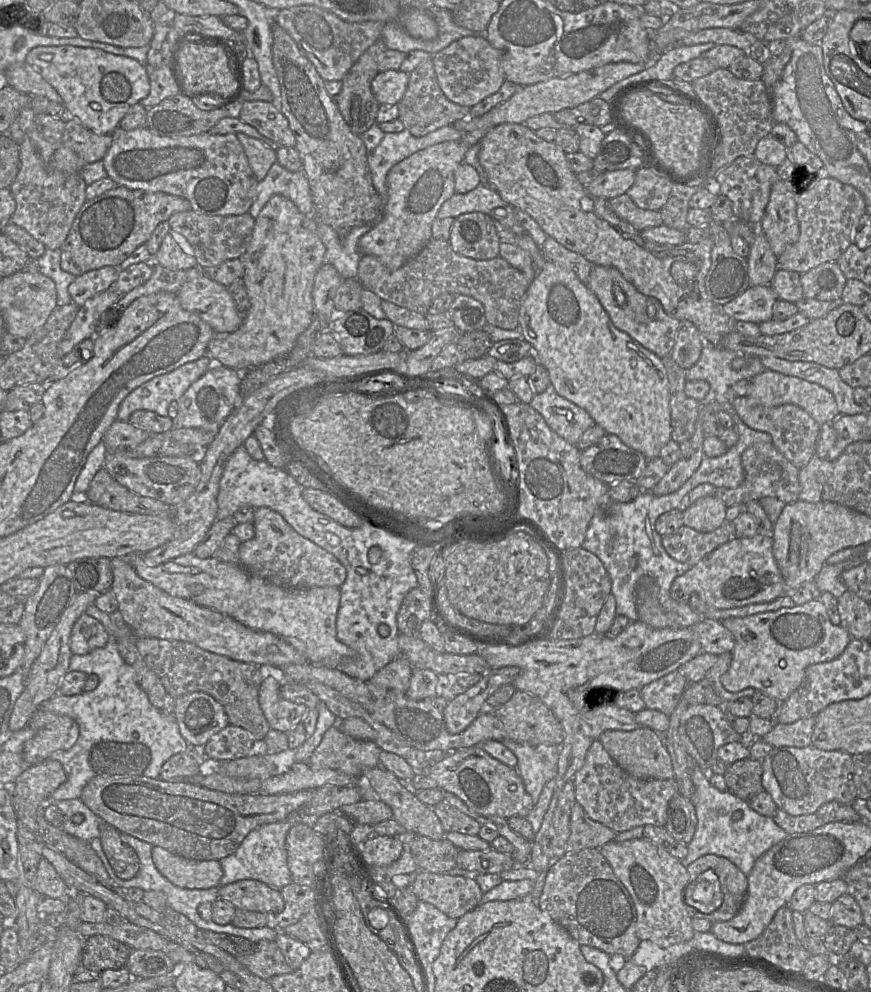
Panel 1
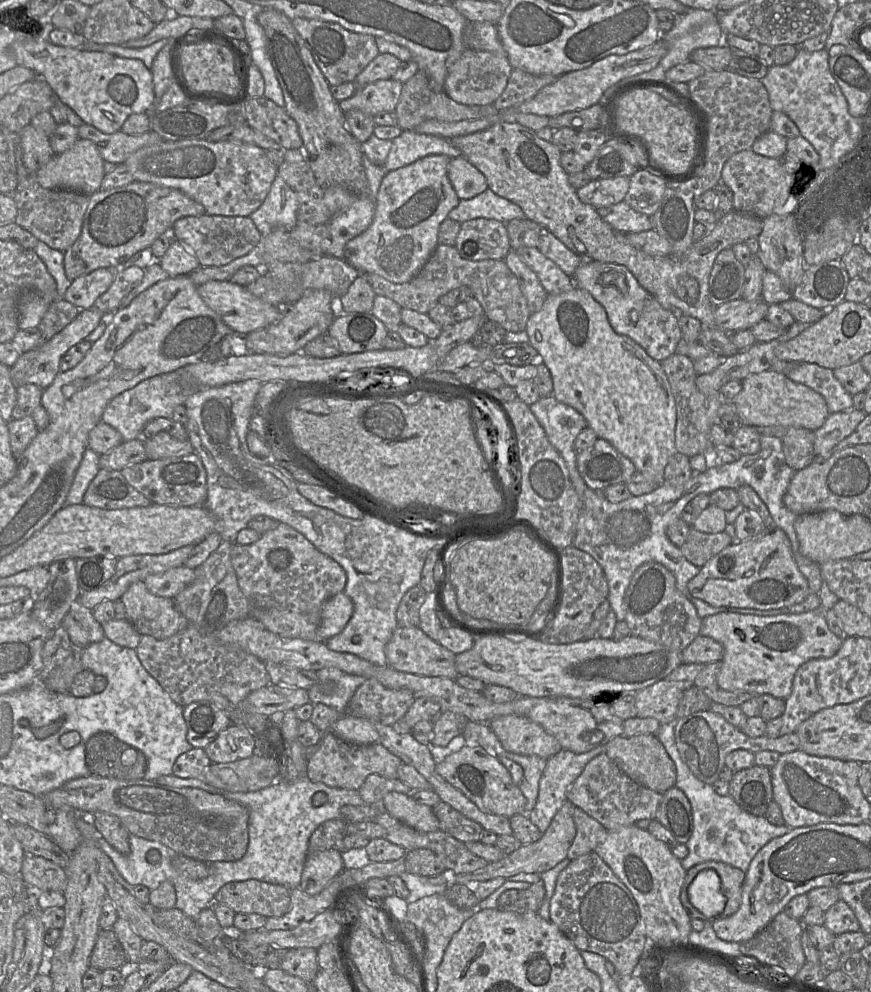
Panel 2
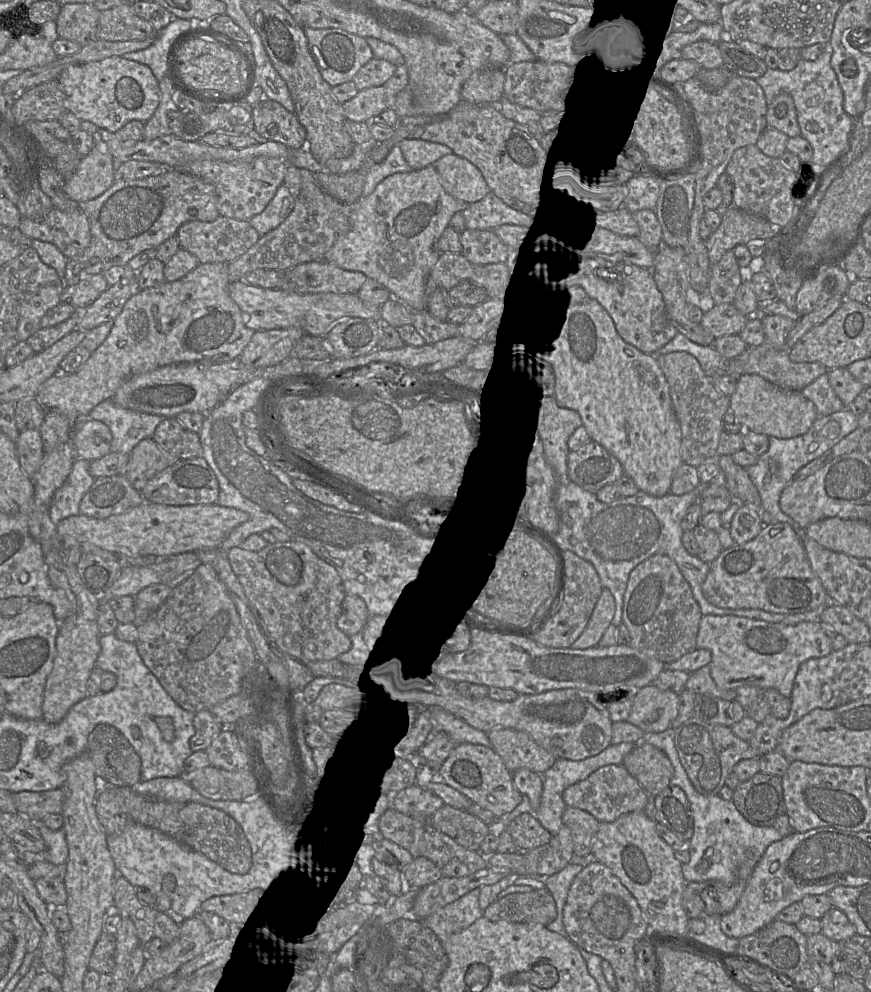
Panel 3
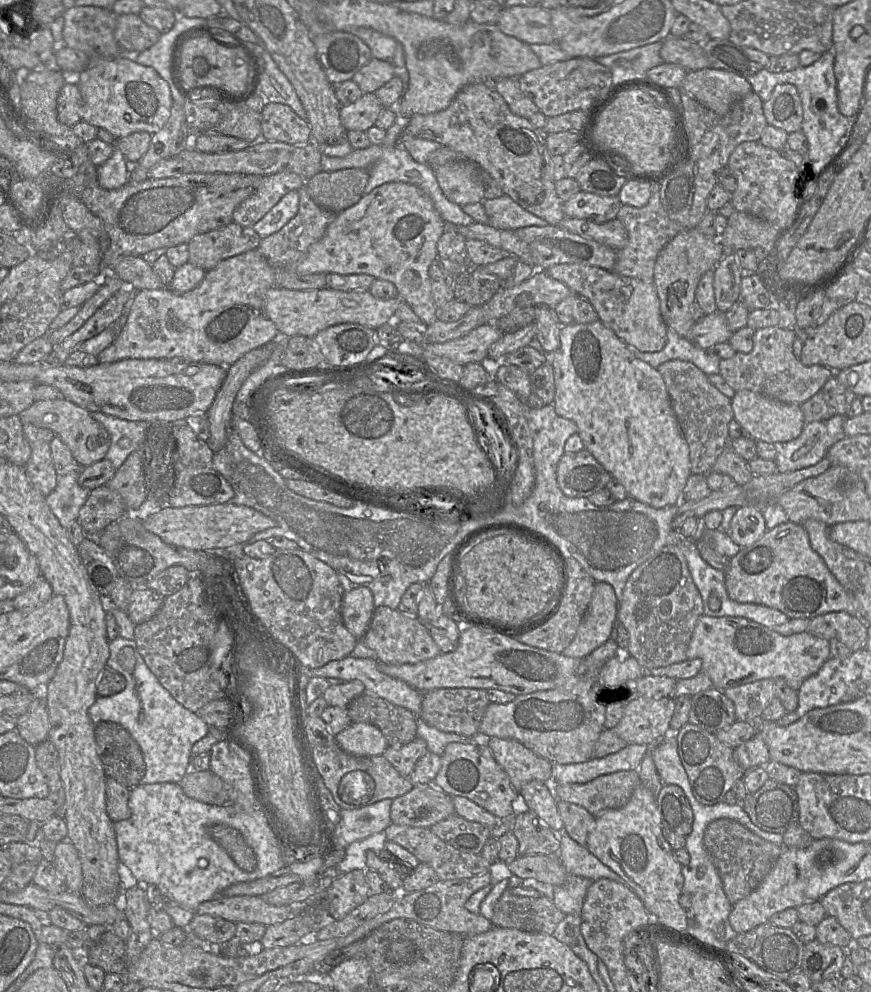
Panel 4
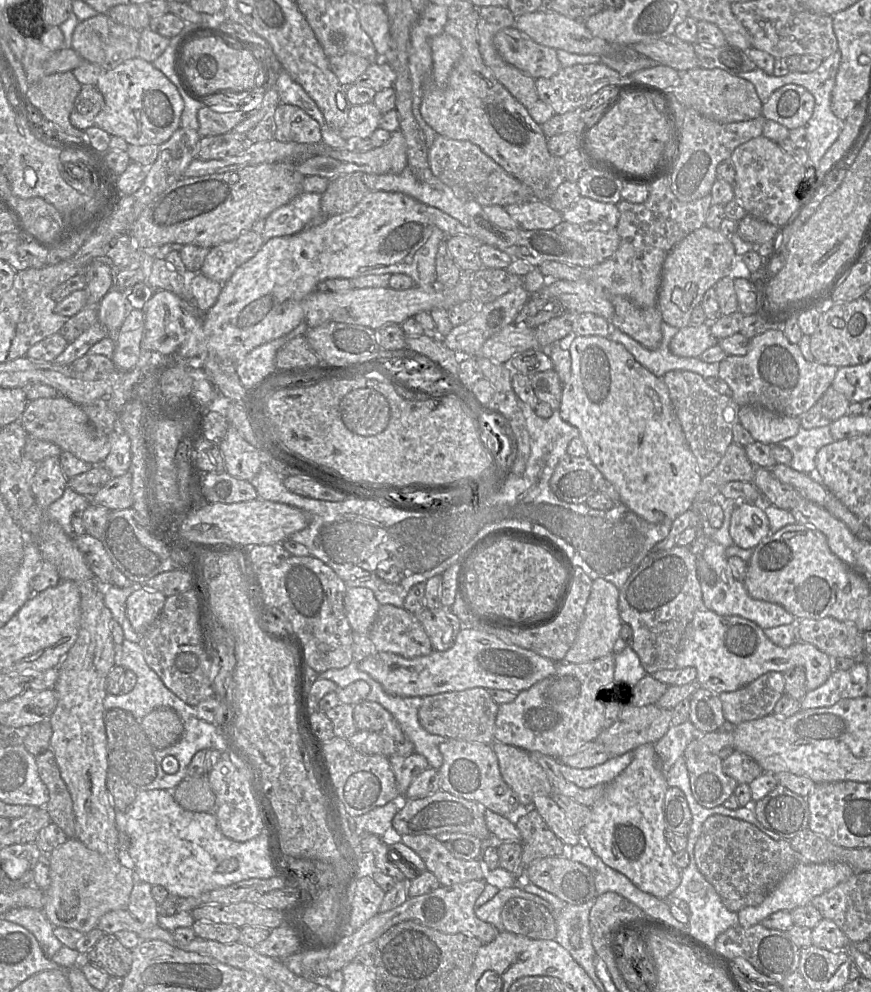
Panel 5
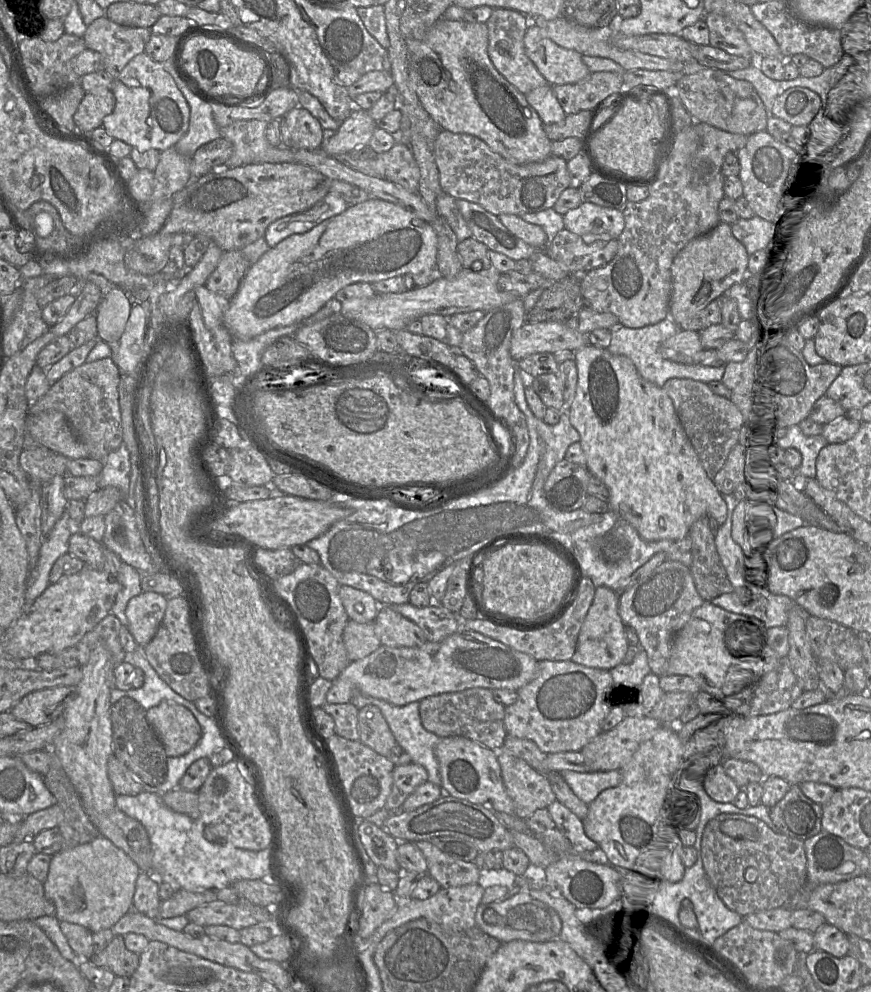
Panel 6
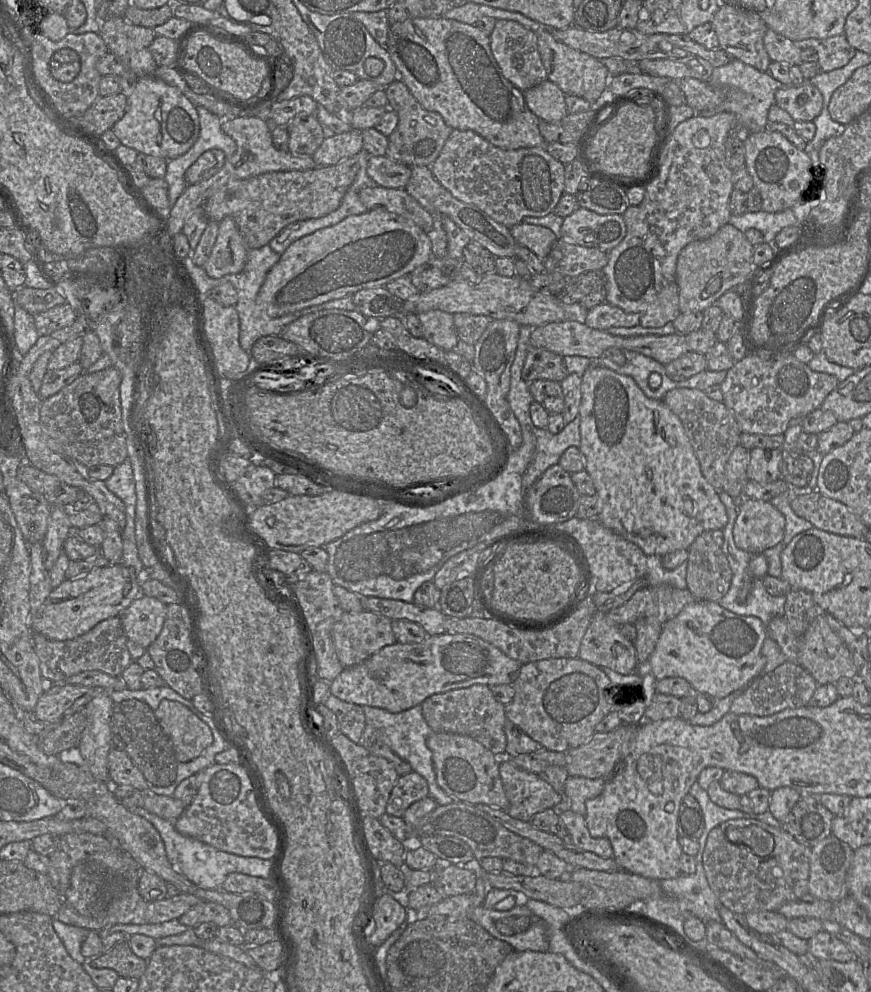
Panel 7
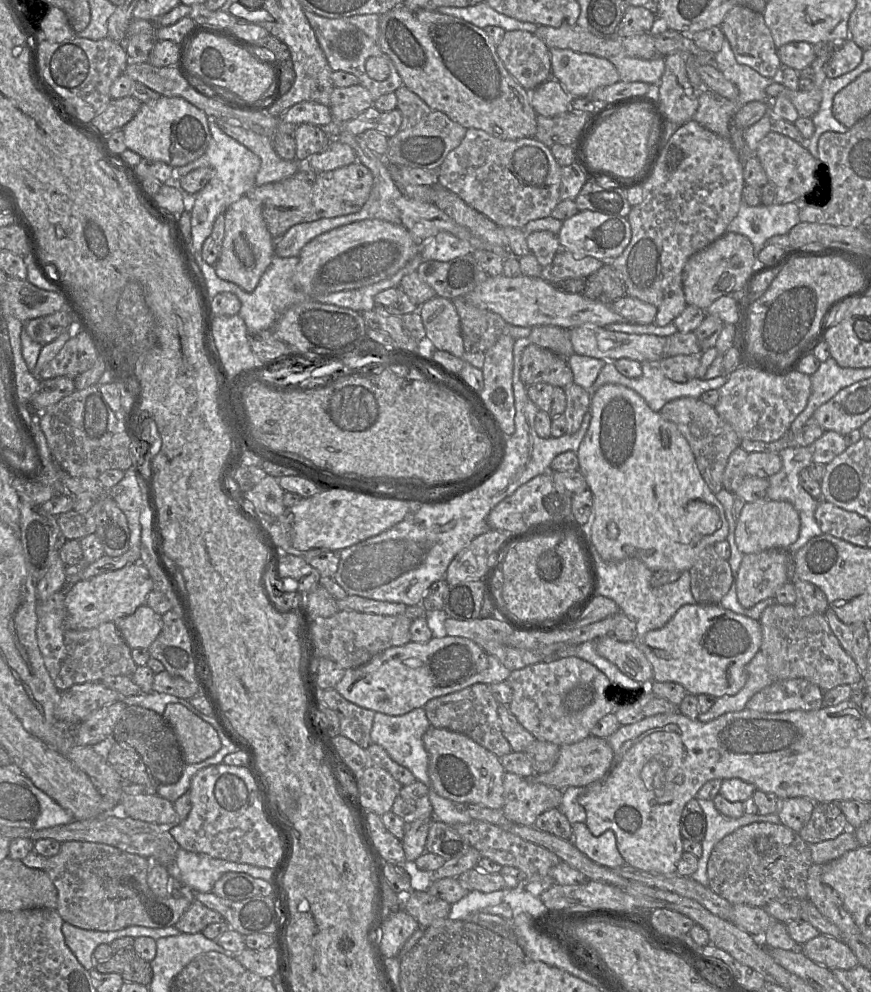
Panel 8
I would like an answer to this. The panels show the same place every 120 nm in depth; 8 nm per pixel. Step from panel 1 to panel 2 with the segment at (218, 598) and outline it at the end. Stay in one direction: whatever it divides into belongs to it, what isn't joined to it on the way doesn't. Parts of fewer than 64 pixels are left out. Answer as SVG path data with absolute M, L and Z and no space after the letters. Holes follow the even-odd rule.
M182 565L163 573L149 575L144 582L152 594L173 599L193 582L195 579L194 570ZM344 592L329 598L322 607L321 623L317 629L317 641L326 642L342 632L354 611L352 599Z

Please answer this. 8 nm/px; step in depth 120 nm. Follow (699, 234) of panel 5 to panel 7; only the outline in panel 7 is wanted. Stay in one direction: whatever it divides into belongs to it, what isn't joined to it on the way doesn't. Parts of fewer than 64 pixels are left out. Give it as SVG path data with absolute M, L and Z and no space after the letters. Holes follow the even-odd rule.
M730 223L710 237L684 246L676 262L680 313L703 312L733 286L746 282L754 268L753 250L745 234Z

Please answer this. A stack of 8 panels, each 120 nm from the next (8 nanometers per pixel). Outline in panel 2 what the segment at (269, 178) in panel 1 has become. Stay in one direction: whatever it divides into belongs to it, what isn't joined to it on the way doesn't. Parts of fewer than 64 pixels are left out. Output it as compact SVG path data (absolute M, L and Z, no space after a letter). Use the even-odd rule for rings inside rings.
M277 174L266 199L250 218L262 236L267 236L275 228L291 230L297 222L298 209L296 192Z

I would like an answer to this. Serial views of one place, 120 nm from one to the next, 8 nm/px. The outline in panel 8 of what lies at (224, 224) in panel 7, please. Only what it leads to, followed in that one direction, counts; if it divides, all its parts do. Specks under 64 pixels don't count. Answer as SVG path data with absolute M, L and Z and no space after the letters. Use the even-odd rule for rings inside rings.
M246 195L231 204L224 216L225 235L220 257L214 265L215 272L219 278L252 292L275 255L275 239L266 226L259 203Z

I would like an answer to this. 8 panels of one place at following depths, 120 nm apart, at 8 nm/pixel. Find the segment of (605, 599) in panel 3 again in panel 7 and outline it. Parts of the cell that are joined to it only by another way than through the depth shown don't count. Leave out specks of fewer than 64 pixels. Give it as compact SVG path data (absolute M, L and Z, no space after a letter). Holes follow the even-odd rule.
M596 611L582 638L578 658L622 675L635 673L636 649L611 622L607 613Z

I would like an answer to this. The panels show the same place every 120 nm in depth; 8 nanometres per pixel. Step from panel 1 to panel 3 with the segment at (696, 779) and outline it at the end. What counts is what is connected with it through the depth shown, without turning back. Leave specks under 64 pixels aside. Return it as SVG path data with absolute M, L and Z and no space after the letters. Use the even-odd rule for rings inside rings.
M669 727L663 732L647 734L647 736L644 738L644 741L642 742L647 742L655 746L667 755L674 769L674 774L670 780L670 785L680 787L685 792L691 806L694 820L694 832L690 840L686 842L686 848L690 852L690 860L689 862L682 864L682 873L684 879L687 882L702 882L707 880L713 880L719 881L723 885L732 885L738 880L738 859L742 858L742 853L746 852L746 850L750 850L751 852L755 852L758 857L762 857L766 848L771 843L781 840L783 838L783 835L774 826L757 826L750 823L739 812L732 800L725 800L719 795L703 795L699 793L694 788L680 761L675 747L674 736L675 729ZM702 858L706 860L711 859L711 863L706 869L703 869L701 867Z

